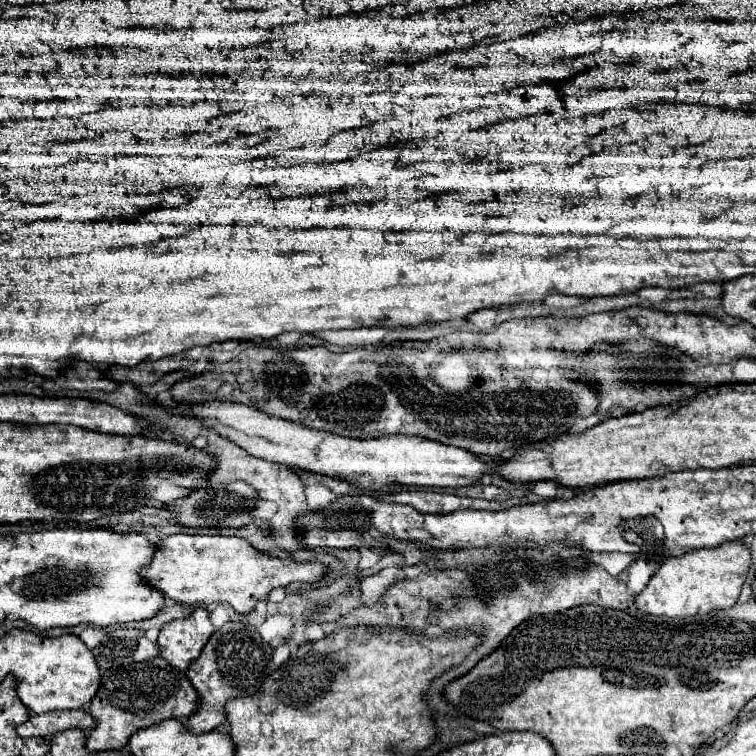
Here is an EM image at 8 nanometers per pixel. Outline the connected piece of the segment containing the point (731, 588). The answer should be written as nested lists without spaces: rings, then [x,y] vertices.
[[[740,541],[724,543],[714,549],[688,551],[680,557],[666,559],[650,577],[642,593],[636,595],[636,607],[648,615],[666,615],[672,619],[686,619],[694,615],[708,615],[716,609],[728,609],[738,601],[742,583],[750,567],[750,551]]]

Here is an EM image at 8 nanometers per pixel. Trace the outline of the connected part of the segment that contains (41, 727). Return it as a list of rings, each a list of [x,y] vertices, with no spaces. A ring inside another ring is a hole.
[[[82,709],[78,711],[54,711],[44,715],[30,715],[26,723],[18,727],[18,735],[24,737],[52,737],[64,729],[78,727],[82,731],[92,729],[96,721]]]

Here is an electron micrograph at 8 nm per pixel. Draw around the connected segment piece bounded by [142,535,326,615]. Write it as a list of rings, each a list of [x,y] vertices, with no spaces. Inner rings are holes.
[[[170,535],[158,541],[158,551],[152,563],[142,571],[146,581],[180,603],[212,605],[228,603],[238,613],[250,613],[258,599],[266,599],[272,589],[288,587],[290,583],[314,583],[326,575],[322,563],[298,563],[272,557],[248,543],[242,537],[224,535]]]

